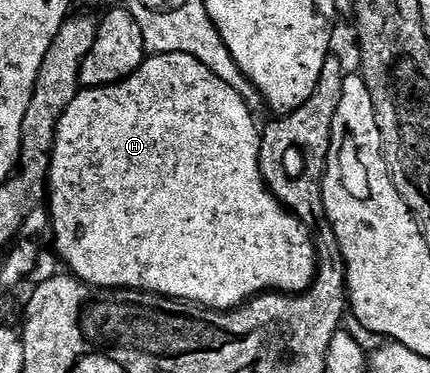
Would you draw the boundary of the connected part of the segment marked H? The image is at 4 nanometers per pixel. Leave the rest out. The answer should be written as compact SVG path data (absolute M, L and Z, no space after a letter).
M186 53L149 54L145 58L144 64L130 77L123 79L121 83L115 83L109 87L89 87L77 91L74 101L70 101L70 105L66 105L66 113L62 113L62 117L58 121L56 140L52 145L52 164L48 170L46 206L51 219L50 235L56 238L54 251L58 256L59 262L71 274L90 287L120 287L124 291L148 291L151 295L162 295L166 299L178 299L209 311L233 311L234 308L241 307L248 300L255 299L256 296L265 293L283 293L293 296L299 295L301 291L307 291L308 286L316 280L316 268L318 266L316 261L316 240L312 238L312 232L308 230L308 226L272 196L272 191L268 188L268 184L265 183L260 172L260 137L262 131L259 126L256 128L256 119L252 115L255 115L253 108L248 107L244 98L234 89L230 89L230 85L226 85L226 81L222 81L222 77L218 77L218 73L206 69L206 65L202 65L202 61L198 61Z

